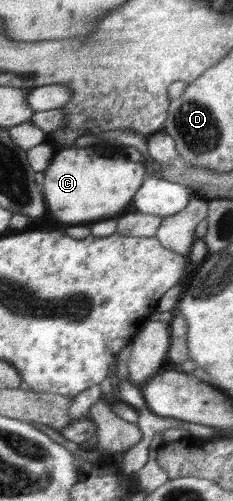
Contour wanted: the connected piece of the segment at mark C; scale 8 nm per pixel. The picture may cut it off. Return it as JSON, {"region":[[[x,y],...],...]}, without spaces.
{"region":[[[105,143],[90,148],[70,147],[59,150],[55,152],[49,167],[43,173],[44,183],[40,186],[52,215],[64,223],[76,223],[78,227],[80,225],[88,227],[92,225],[92,221],[103,221],[108,220],[108,217],[118,216],[118,213],[122,213],[122,209],[132,205],[133,196],[146,178],[143,161],[139,160],[138,156],[125,147]]]}

